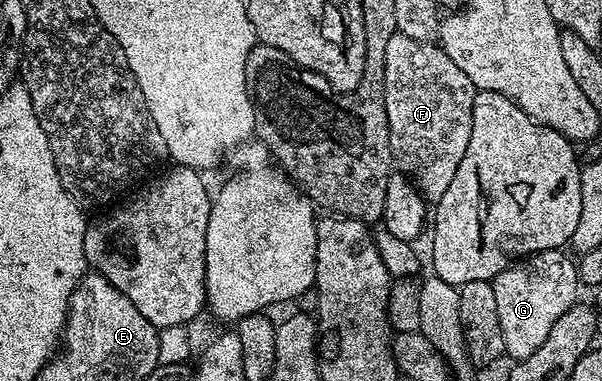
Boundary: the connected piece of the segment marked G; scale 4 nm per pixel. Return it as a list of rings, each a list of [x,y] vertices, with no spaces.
[[[546,249],[532,253],[510,265],[491,282],[501,318],[501,335],[505,335],[505,354],[512,362],[524,361],[553,331],[553,323],[565,315],[579,300],[579,270],[563,249]]]

